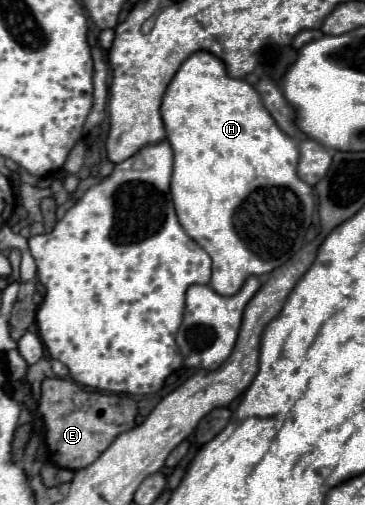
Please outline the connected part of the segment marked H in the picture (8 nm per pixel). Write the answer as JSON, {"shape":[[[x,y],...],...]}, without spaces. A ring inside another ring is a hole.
{"shape":[[[197,51],[191,57],[187,57],[183,61],[183,65],[179,67],[179,71],[175,73],[173,81],[169,83],[163,103],[161,103],[161,117],[167,129],[167,139],[173,147],[173,155],[175,155],[175,165],[173,165],[173,177],[171,177],[171,195],[173,195],[173,203],[175,203],[175,211],[179,217],[181,227],[185,229],[185,233],[197,241],[211,257],[213,261],[213,273],[211,273],[211,287],[219,293],[219,295],[235,295],[241,285],[247,281],[247,277],[251,275],[265,275],[277,267],[281,267],[291,255],[295,255],[303,243],[305,243],[305,229],[311,223],[313,217],[313,209],[315,209],[315,199],[313,199],[313,189],[311,185],[303,183],[297,177],[297,159],[299,159],[299,149],[297,149],[297,141],[291,139],[289,135],[285,135],[283,131],[279,131],[277,123],[271,119],[269,111],[263,107],[263,101],[259,97],[259,93],[243,79],[235,79],[229,77],[225,63],[215,57],[209,51]]]}

